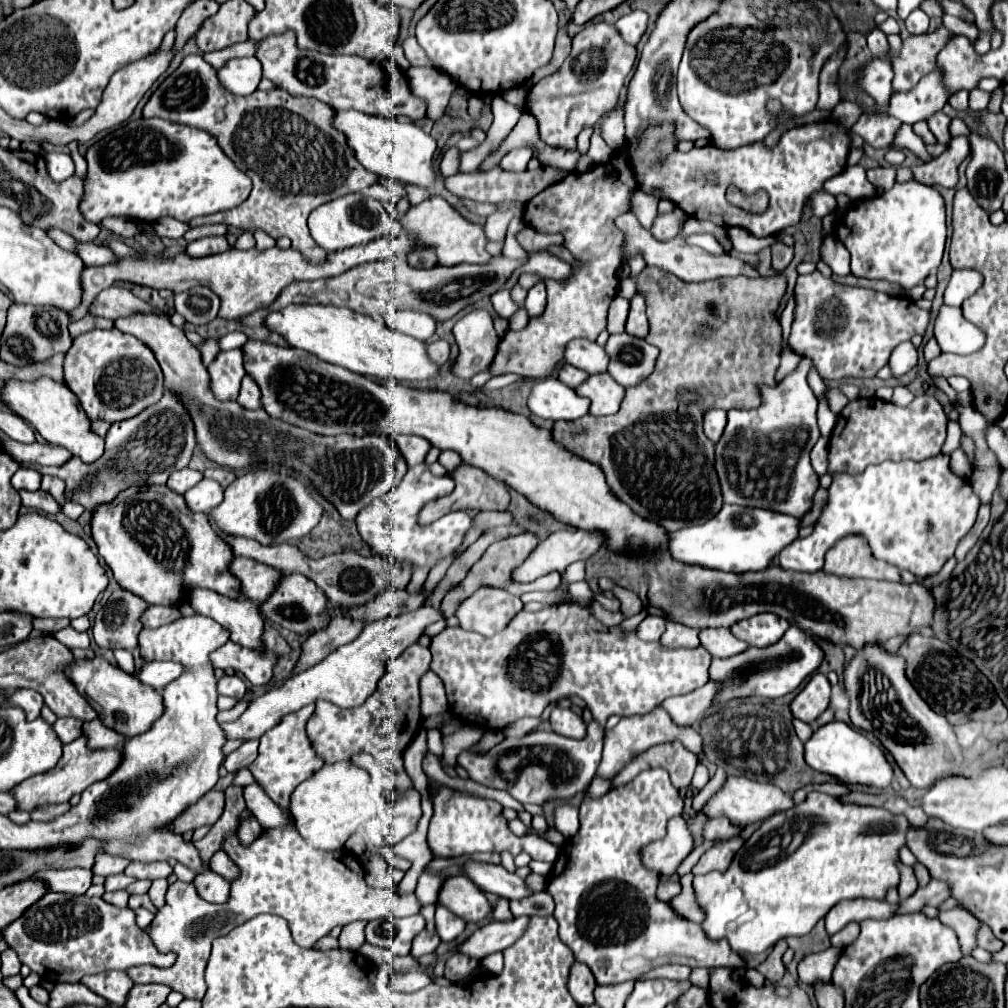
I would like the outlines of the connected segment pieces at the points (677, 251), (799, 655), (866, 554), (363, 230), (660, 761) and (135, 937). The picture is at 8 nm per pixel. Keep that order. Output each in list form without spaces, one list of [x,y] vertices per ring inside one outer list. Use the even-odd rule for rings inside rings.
[[[625,213],[621,215],[615,225],[619,229],[623,229],[625,233],[625,247],[623,247],[623,253],[625,253],[625,259],[629,259],[631,255],[635,255],[637,251],[643,251],[645,255],[645,261],[647,265],[653,265],[653,267],[659,267],[659,269],[665,269],[673,275],[677,275],[679,279],[683,281],[707,281],[707,279],[717,279],[717,277],[737,277],[737,275],[745,275],[745,277],[759,277],[759,271],[755,267],[751,267],[749,263],[729,255],[729,253],[723,253],[723,255],[711,255],[699,247],[691,247],[685,243],[685,239],[681,237],[675,237],[671,241],[657,241],[649,231],[645,231],[639,221],[635,219],[635,215],[631,213]]]
[[[793,625],[775,645],[763,649],[749,647],[747,653],[739,653],[731,659],[713,659],[709,669],[711,679],[723,683],[721,693],[715,697],[715,701],[727,701],[733,697],[749,697],[749,695],[761,695],[767,699],[783,697],[795,691],[805,677],[815,673],[821,661],[823,661],[823,649],[817,645],[817,641]]]
[[[847,535],[839,539],[825,555],[827,573],[839,577],[865,577],[865,579],[885,579],[901,581],[899,569],[891,563],[873,557],[871,547],[863,535]]]
[[[349,193],[329,203],[319,205],[309,215],[309,229],[317,245],[325,251],[339,251],[343,247],[355,247],[357,243],[369,243],[381,235],[399,235],[401,225],[397,219],[391,219],[379,201],[367,199],[363,193]]]
[[[671,741],[665,745],[655,745],[647,751],[643,751],[635,761],[627,763],[627,767],[613,779],[611,789],[625,785],[637,777],[637,773],[645,769],[663,767],[671,775],[671,783],[675,789],[685,789],[691,785],[693,771],[697,765],[697,755],[683,747],[681,741]]]
[[[53,891],[3,929],[3,939],[17,951],[23,965],[53,983],[79,983],[85,975],[111,969],[127,971],[139,965],[165,969],[177,959],[175,953],[161,953],[155,947],[151,937],[135,923],[135,911],[131,907],[119,909],[101,897],[91,899],[87,895],[65,895]]]

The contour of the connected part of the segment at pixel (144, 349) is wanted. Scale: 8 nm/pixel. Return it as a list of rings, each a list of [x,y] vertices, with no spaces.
[[[115,327],[113,329],[95,329],[95,331],[79,335],[73,341],[71,349],[65,355],[63,381],[79,397],[79,405],[91,421],[103,419],[109,423],[117,423],[117,421],[135,417],[149,405],[157,403],[163,395],[163,373],[161,373],[161,367],[153,355],[153,351],[147,345],[143,345],[137,337],[123,333]]]

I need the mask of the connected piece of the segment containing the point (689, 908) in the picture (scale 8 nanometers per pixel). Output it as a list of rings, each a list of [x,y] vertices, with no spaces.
[[[691,873],[685,875],[685,877],[681,877],[681,887],[683,887],[683,889],[681,889],[681,893],[679,893],[677,897],[673,897],[673,899],[669,901],[669,905],[671,905],[671,909],[673,909],[679,917],[701,925],[701,923],[705,921],[705,909],[697,903],[695,893],[693,893],[693,887],[691,887],[691,883],[689,883],[689,877],[691,877]]]

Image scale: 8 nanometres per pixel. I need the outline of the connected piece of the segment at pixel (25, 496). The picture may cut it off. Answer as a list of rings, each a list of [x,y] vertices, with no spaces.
[[[21,491],[21,499],[23,499],[25,507],[41,511],[41,513],[47,513],[47,515],[55,515],[55,513],[61,511],[57,501],[49,493],[45,493],[45,491],[35,491],[35,493]]]

